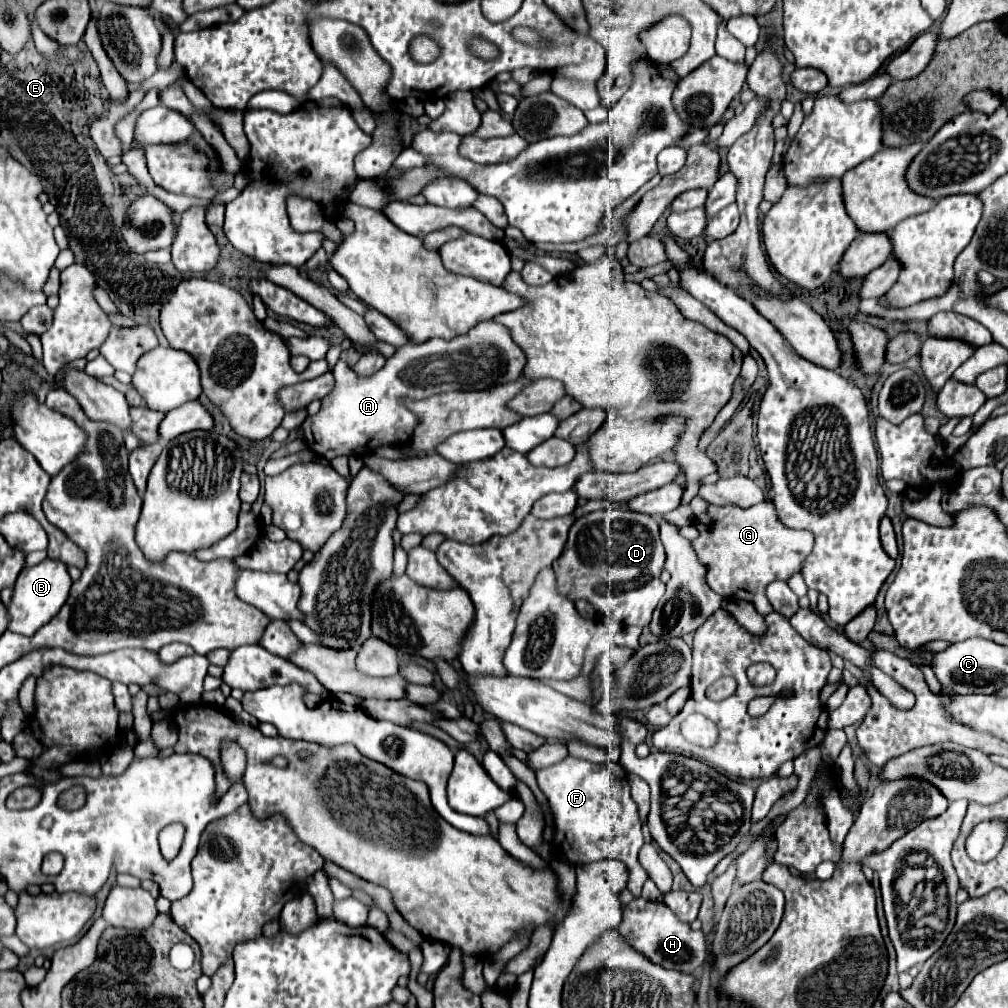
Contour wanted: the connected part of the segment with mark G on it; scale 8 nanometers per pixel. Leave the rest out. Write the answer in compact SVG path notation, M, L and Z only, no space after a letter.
M765 500L759 504L741 509L735 505L709 505L703 515L695 519L699 525L699 537L691 541L699 563L707 567L709 587L727 599L743 599L753 603L753 607L767 615L773 611L767 601L765 587L773 581L789 581L795 575L805 557L811 553L813 537L809 531L791 531L779 517L774 504Z

